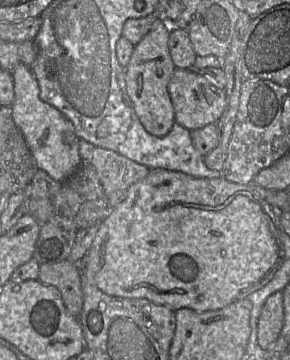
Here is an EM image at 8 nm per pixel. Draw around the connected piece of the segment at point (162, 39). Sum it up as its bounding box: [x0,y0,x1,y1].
[124,20,176,137]

